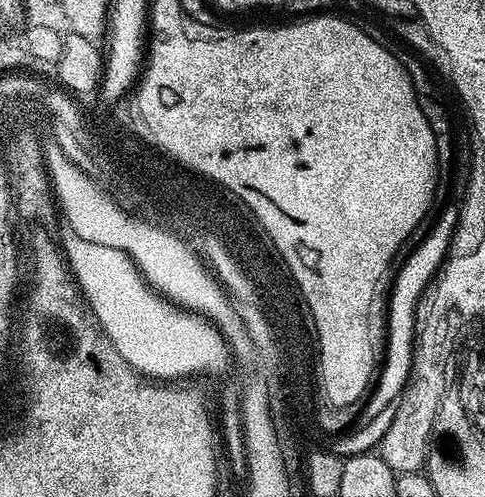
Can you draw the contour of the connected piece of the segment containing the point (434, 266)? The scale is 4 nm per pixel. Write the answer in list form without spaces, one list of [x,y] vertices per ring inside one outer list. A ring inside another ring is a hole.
[[[429,238],[422,242],[422,246],[418,246],[418,250],[414,250],[414,254],[410,254],[410,258],[399,265],[400,273],[397,274],[396,285],[392,288],[392,305],[388,308],[388,357],[385,360],[383,357],[378,379],[370,395],[363,401],[364,409],[358,412],[359,426],[367,426],[377,414],[382,414],[382,410],[386,410],[386,406],[396,404],[400,393],[404,391],[408,372],[412,368],[412,323],[416,321],[416,303],[420,301],[420,296],[424,293],[426,285],[432,281],[432,277],[440,271],[444,257],[448,254],[449,241],[436,239]]]

